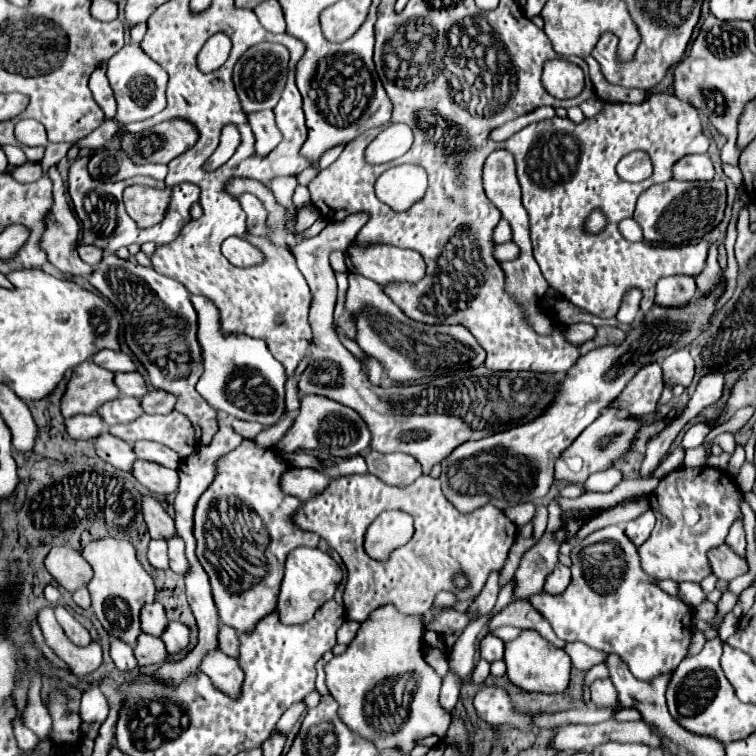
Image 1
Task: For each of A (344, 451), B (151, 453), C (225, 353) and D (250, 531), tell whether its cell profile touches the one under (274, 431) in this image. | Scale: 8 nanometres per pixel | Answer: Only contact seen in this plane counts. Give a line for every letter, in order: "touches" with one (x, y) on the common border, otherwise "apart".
A: touches (286, 431)
B: apart
C: touches (276, 421)
D: touches (260, 445)

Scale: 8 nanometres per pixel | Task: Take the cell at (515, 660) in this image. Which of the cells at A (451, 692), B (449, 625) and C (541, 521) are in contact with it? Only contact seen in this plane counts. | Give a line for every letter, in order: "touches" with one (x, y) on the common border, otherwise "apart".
A: apart
B: apart
C: apart

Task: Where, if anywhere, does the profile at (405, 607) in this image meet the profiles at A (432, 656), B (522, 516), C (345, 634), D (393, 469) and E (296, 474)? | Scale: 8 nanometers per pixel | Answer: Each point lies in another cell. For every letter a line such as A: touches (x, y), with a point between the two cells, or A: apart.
A: apart
B: touches (509, 519)
C: touches (354, 620)
D: touches (391, 484)
E: touches (317, 494)

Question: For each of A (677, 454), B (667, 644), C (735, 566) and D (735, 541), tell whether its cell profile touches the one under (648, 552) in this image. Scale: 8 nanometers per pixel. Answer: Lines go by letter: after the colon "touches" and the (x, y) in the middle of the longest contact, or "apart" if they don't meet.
A: touches (671, 472)
B: touches (641, 566)
C: touches (708, 559)
D: touches (729, 529)

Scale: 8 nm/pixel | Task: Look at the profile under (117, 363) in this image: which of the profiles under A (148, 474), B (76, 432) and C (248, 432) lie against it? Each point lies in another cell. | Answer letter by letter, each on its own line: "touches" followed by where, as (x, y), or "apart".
A: apart
B: apart
C: apart

